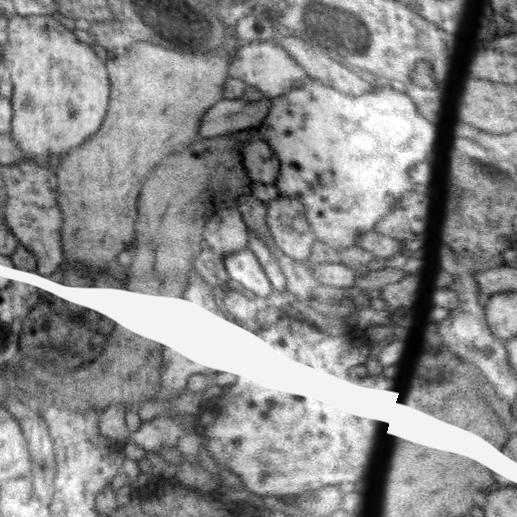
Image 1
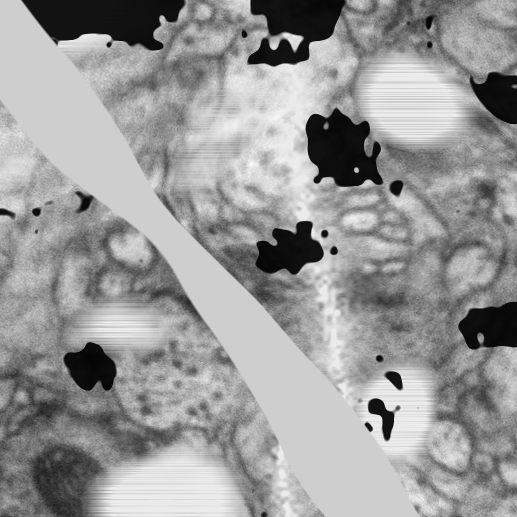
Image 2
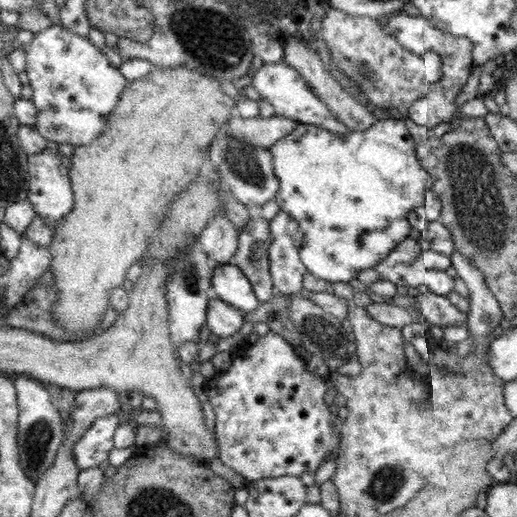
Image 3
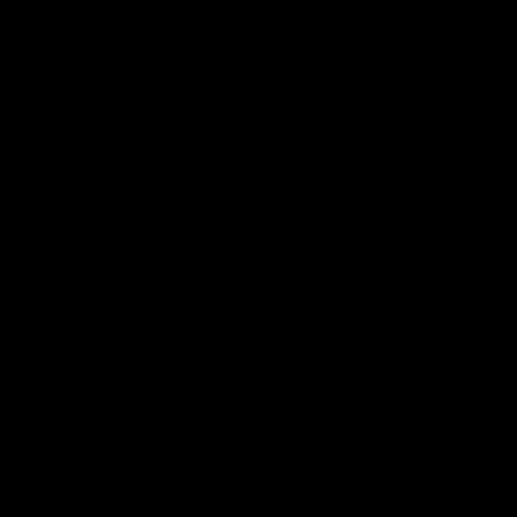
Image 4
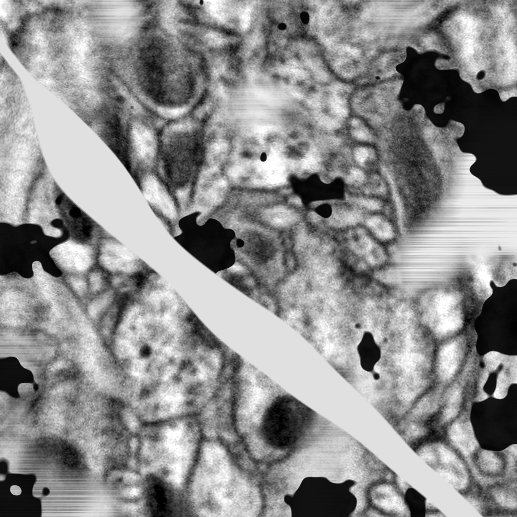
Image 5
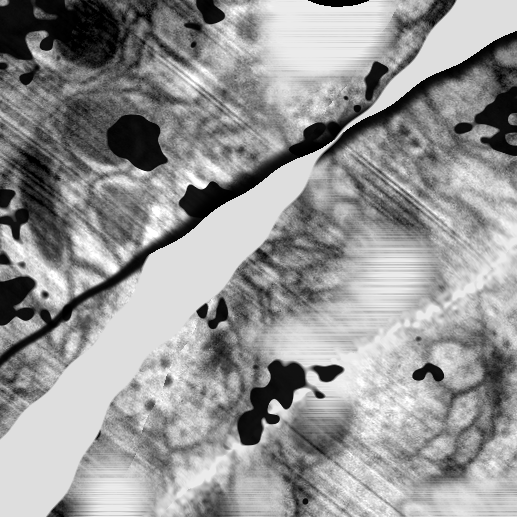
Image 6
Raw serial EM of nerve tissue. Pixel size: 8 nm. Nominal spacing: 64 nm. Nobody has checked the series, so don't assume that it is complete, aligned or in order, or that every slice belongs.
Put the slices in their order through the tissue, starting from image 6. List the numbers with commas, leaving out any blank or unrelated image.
6, 5, 3, 2, 1

